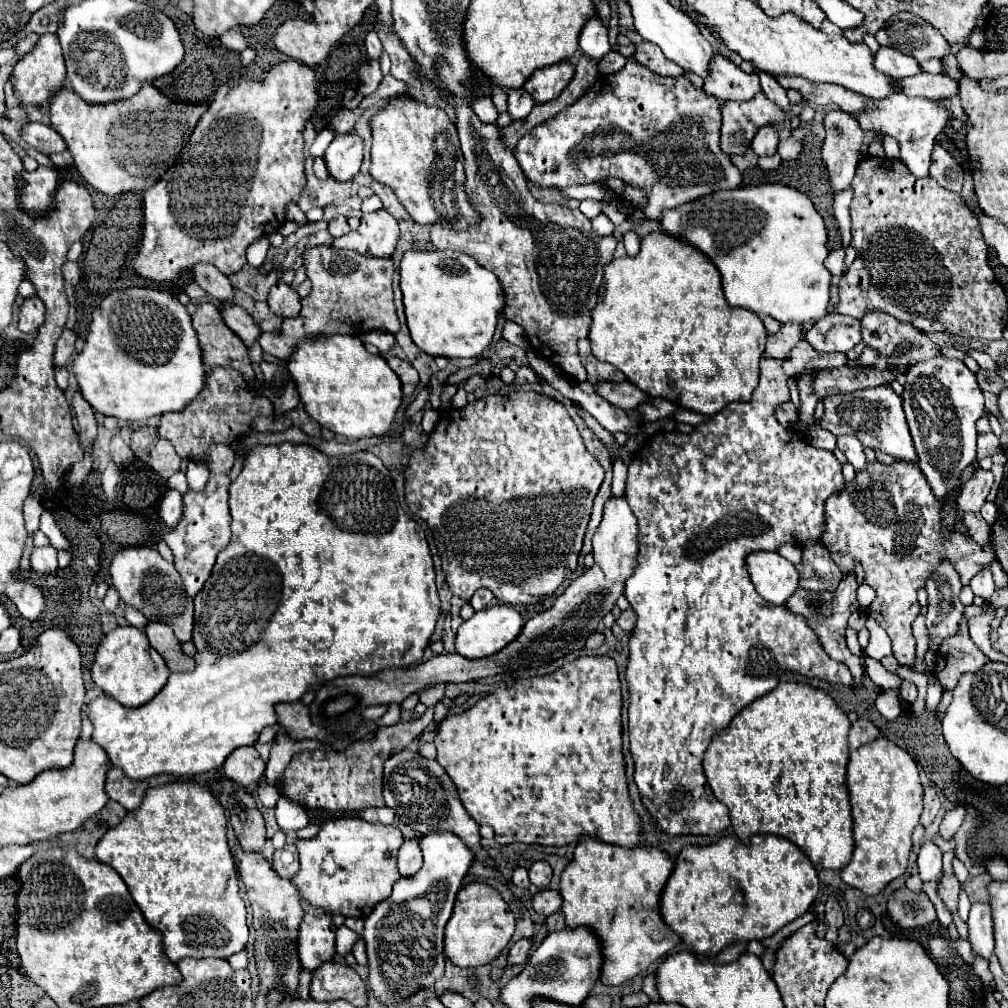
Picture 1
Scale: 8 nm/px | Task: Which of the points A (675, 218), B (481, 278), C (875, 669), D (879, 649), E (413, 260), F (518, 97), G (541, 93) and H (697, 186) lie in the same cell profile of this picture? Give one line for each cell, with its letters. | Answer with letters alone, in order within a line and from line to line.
A
B E
C
D
F
G
H

